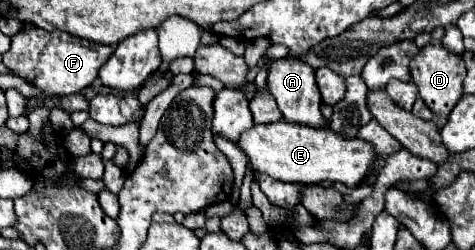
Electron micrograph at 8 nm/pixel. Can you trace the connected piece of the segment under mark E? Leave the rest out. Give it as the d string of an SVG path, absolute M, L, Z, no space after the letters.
M278 120L272 124L254 124L248 132L244 132L238 140L238 148L244 152L248 166L254 172L262 172L280 182L342 182L350 188L356 188L364 176L372 160L378 154L372 150L370 144L358 138L342 138L328 128L310 128L300 124L290 124L286 120Z

